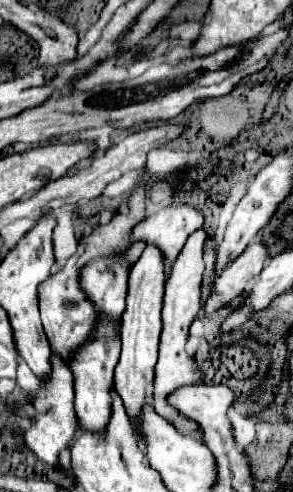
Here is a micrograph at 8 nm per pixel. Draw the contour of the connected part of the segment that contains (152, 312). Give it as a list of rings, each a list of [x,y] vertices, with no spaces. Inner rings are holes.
[[[146,246],[140,260],[130,270],[128,296],[126,296],[126,312],[122,314],[122,352],[114,370],[114,384],[124,400],[128,416],[134,420],[140,412],[140,406],[146,402],[154,380],[154,364],[158,360],[158,340],[162,330],[160,310],[162,310],[162,294],[164,294],[164,258],[156,246]]]

